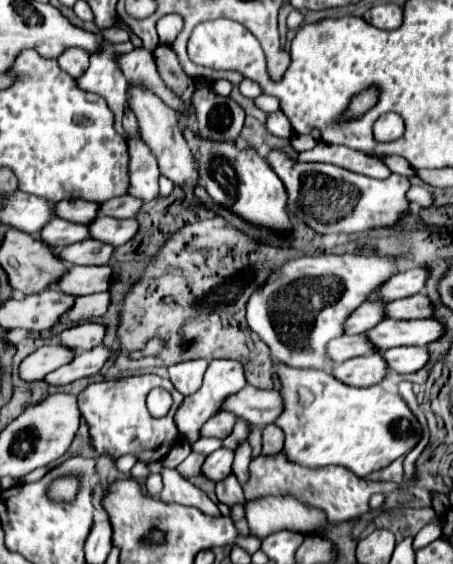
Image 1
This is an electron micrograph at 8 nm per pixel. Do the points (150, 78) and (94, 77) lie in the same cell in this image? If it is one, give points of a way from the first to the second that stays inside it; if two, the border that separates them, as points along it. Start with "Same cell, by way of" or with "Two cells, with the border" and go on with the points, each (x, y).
Two cells, with the border (128, 83), (121, 70), (120, 63), (118, 63), (118, 57), (131, 52), (135, 48)

